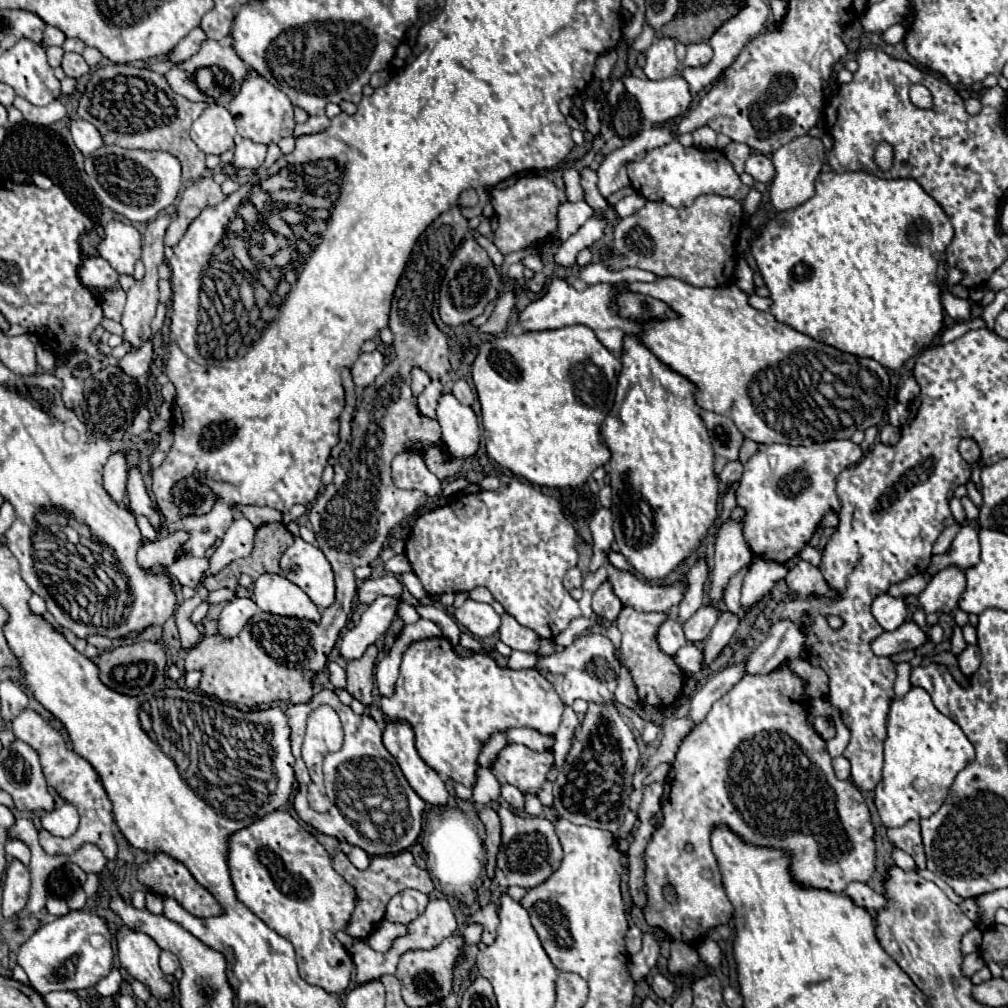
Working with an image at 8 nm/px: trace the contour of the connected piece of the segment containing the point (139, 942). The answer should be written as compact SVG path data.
M128 926L118 928L116 934L118 958L122 968L136 980L144 982L150 992L162 1000L172 998L172 986L166 982L160 966L160 946L144 932L134 932Z

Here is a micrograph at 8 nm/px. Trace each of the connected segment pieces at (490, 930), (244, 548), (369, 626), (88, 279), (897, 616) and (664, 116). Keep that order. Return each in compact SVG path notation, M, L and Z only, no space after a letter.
M488 902L476 914L468 916L466 922L480 922L484 926L482 942L484 944L492 944L494 938L496 938L496 928L498 928L498 906L494 902Z
M236 516L232 526L226 530L222 544L216 548L214 556L210 558L210 568L206 574L218 574L224 566L228 566L236 558L244 558L252 552L256 528L244 516Z
M392 596L376 598L368 606L368 610L362 614L358 626L346 632L346 636L342 640L342 648L340 648L342 658L346 662L360 658L364 654L364 650L370 644L374 644L380 638L380 634L384 634L390 628L392 620L398 612L398 606L400 606L400 598L392 598Z
M84 258L78 276L88 288L112 288L118 284L118 274L104 258Z
M882 594L872 602L872 614L884 630L896 630L906 620L906 604L902 598Z
M630 76L626 80L626 90L638 100L640 114L650 124L666 124L684 116L692 102L688 84L680 76L658 82Z

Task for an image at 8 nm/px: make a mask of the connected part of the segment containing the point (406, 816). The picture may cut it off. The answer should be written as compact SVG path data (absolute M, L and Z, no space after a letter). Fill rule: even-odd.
M322 690L318 692L310 704L296 704L286 706L284 714L288 718L290 726L290 742L292 742L292 754L296 758L294 774L298 780L298 794L294 798L294 810L296 814L310 826L314 826L318 832L334 836L342 840L342 836L362 850L366 850L370 856L380 854L396 854L402 850L408 850L420 830L422 830L422 814L424 814L424 800L410 788L406 782L400 766L392 758L392 754L384 748L382 742L383 730L372 720L368 714L354 714L350 706L342 704L334 690ZM328 704L336 710L344 724L344 744L338 752L324 756L324 786L326 794L332 800L332 808L326 814L314 812L308 806L306 800L306 786L308 786L308 768L300 756L304 732L306 732L306 720L312 710L318 706Z

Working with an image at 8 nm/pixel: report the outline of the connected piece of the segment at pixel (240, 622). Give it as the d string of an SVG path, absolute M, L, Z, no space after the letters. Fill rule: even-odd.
M234 598L230 600L224 610L220 612L218 618L218 636L222 638L234 638L242 632L242 628L246 626L246 622L254 616L256 612L256 604L250 598Z

